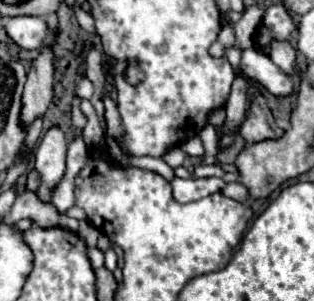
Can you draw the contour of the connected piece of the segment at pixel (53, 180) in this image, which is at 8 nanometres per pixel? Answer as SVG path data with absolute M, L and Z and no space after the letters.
M57 126L49 128L35 150L35 170L41 176L39 198L43 202L51 202L51 192L65 174L65 154L67 140L63 130Z

